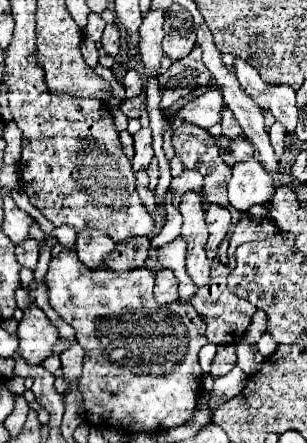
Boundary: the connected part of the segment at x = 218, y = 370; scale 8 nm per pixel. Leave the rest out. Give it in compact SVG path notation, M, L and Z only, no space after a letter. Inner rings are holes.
M218 346L216 358L214 358L214 362L212 362L210 376L212 376L212 378L220 378L220 376L228 374L234 366L236 366L236 352L234 352L234 346Z

